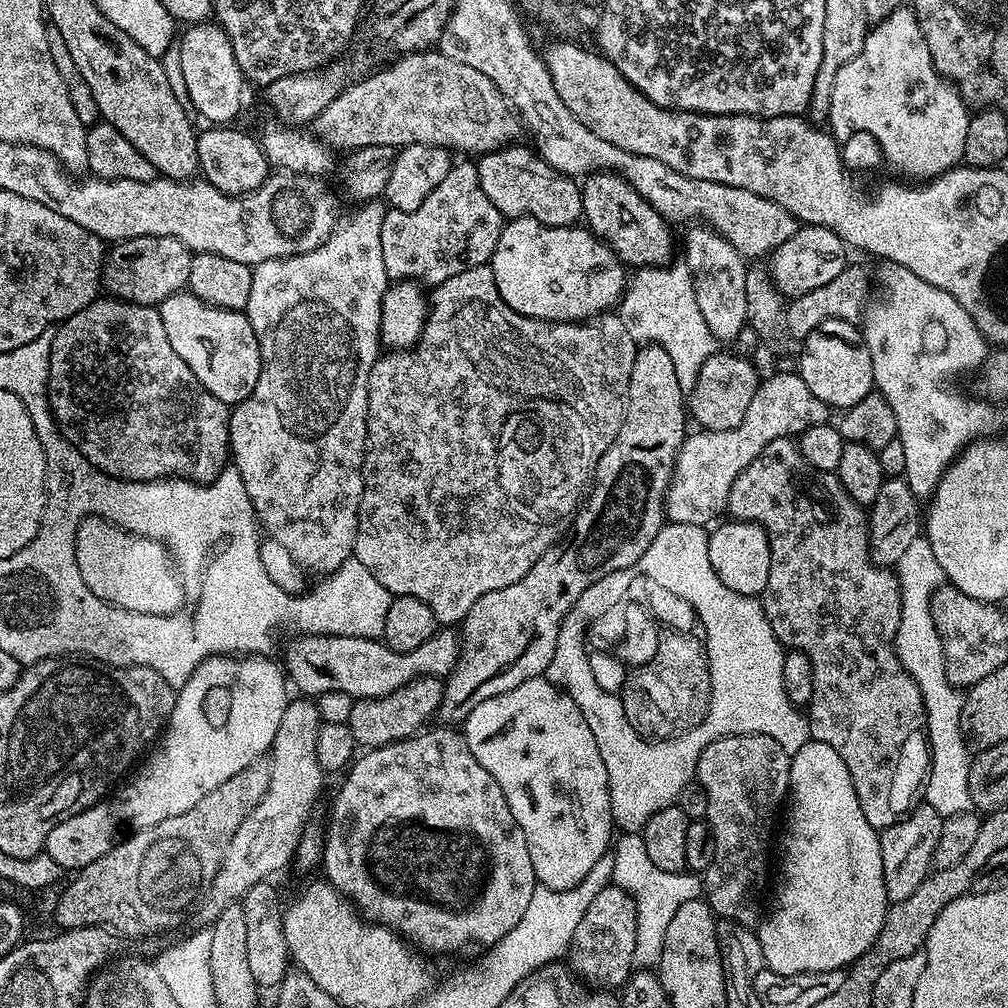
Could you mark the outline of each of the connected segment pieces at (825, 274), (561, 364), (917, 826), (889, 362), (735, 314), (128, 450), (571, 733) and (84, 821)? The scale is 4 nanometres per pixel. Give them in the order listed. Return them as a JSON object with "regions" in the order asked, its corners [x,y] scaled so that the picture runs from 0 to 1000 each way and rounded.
{"regions":[[[[798,222],[765,251],[766,277],[769,278],[774,293],[779,296],[804,292],[804,288],[812,288],[812,284],[819,284],[819,280],[827,280],[827,276],[835,272],[835,268],[843,261],[841,253],[842,247],[837,238],[831,236],[831,232],[812,222]]],[[[484,262],[458,268],[458,272],[450,272],[450,276],[432,283],[428,290],[425,315],[415,340],[404,347],[389,347],[378,352],[365,372],[365,430],[361,436],[359,465],[361,489],[355,506],[351,555],[359,558],[359,562],[363,562],[363,565],[367,565],[367,569],[371,569],[371,573],[375,573],[390,592],[415,593],[427,601],[434,620],[452,621],[478,589],[498,585],[518,574],[526,562],[530,562],[530,558],[534,558],[534,554],[538,554],[538,550],[542,550],[542,546],[551,539],[548,519],[559,512],[566,513],[572,507],[588,475],[591,460],[597,450],[601,450],[605,438],[609,438],[619,418],[633,338],[625,335],[621,323],[617,323],[611,312],[553,321],[506,308],[498,292],[494,292],[494,284]]],[[[913,796],[896,813],[884,817],[872,826],[875,867],[879,875],[882,897],[890,897],[895,895],[895,891],[903,891],[903,887],[907,887],[907,883],[911,883],[911,879],[915,879],[922,865],[926,864],[926,849],[936,817],[934,810],[923,799]]],[[[877,260],[873,263],[873,278],[877,281],[877,294],[860,303],[855,314],[857,341],[863,347],[865,380],[868,388],[878,393],[890,415],[891,436],[899,445],[899,466],[903,486],[910,494],[924,493],[937,468],[947,458],[948,453],[969,435],[988,425],[988,409],[983,400],[975,395],[963,397],[955,393],[944,380],[951,369],[959,365],[971,366],[982,352],[981,338],[970,327],[970,323],[954,308],[954,304],[938,288],[915,280],[911,272],[899,268],[899,264]]],[[[690,222],[687,225],[688,226],[682,230],[679,238],[681,248],[679,261],[688,276],[692,308],[696,308],[696,315],[700,315],[700,323],[704,323],[711,338],[733,338],[734,329],[742,319],[742,305],[740,304],[741,261],[733,249],[713,230],[696,222]]],[[[96,296],[89,304],[73,311],[68,317],[63,318],[55,326],[48,360],[48,407],[56,423],[65,437],[99,468],[118,476],[166,476],[178,474],[190,476],[193,480],[209,480],[217,472],[219,466],[228,456],[228,434],[226,432],[227,402],[220,400],[196,375],[192,375],[192,367],[177,355],[173,343],[169,343],[169,335],[165,335],[165,323],[161,323],[161,315],[154,305],[145,302],[126,302],[124,298],[114,296]]],[[[533,673],[470,700],[458,719],[458,725],[466,740],[466,748],[470,748],[470,752],[482,760],[490,776],[498,780],[506,808],[510,808],[510,815],[514,815],[522,831],[533,874],[546,883],[573,879],[573,875],[589,863],[593,851],[604,844],[609,833],[601,760],[597,757],[597,748],[593,748],[589,728],[585,728],[585,720],[581,720],[581,712],[577,712],[577,704],[573,704],[571,697],[543,673]]],[[[219,649],[200,656],[176,686],[175,699],[165,719],[159,747],[152,754],[144,753],[134,763],[135,771],[120,786],[112,785],[106,792],[83,806],[65,812],[50,823],[45,837],[47,848],[65,863],[83,861],[93,855],[93,851],[101,851],[101,847],[110,843],[120,832],[121,826],[132,826],[138,821],[153,819],[165,812],[173,812],[173,808],[185,808],[185,804],[196,800],[196,796],[200,796],[208,784],[220,780],[220,776],[232,772],[232,768],[259,753],[269,743],[272,728],[276,728],[276,716],[280,716],[280,708],[288,697],[288,683],[283,668],[275,656],[274,660],[266,654],[270,653],[262,649]]]]}

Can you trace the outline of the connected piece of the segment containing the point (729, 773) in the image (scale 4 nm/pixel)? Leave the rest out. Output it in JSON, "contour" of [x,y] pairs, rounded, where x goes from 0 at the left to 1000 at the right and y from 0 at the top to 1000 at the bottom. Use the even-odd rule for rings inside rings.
{"contour":[[[717,730],[700,740],[692,752],[688,771],[689,777],[700,784],[702,809],[700,816],[705,821],[707,835],[710,836],[710,852],[696,865],[696,881],[700,886],[702,898],[711,910],[727,913],[743,919],[753,918],[756,912],[754,905],[753,885],[762,877],[762,840],[766,837],[766,820],[770,817],[770,805],[774,797],[779,797],[784,783],[783,747],[768,736],[763,730]]]}

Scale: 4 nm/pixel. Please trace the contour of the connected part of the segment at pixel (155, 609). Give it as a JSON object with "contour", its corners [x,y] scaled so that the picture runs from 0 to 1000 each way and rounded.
{"contour":[[[85,512],[75,527],[75,553],[81,577],[89,581],[96,595],[103,595],[115,603],[124,603],[127,607],[154,611],[171,611],[184,602],[183,583],[179,580],[173,557],[167,551],[167,545],[155,536],[125,528],[109,516],[100,516],[98,512]]]}

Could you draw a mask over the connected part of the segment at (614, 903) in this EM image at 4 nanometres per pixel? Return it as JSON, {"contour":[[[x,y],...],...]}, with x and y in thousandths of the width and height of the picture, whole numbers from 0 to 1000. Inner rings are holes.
{"contour":[[[604,879],[590,889],[577,915],[573,915],[573,923],[569,923],[565,941],[565,959],[576,973],[595,982],[618,981],[629,963],[632,911],[631,892],[621,883]]]}

